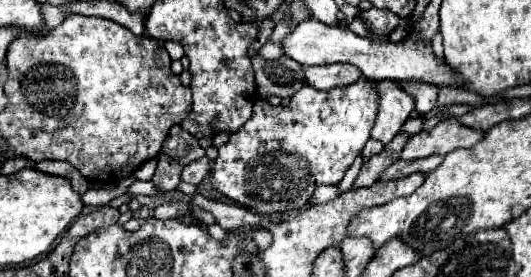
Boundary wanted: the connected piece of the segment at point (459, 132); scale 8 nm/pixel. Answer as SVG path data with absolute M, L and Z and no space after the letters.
M438 122L432 130L420 132L408 140L400 160L420 160L432 154L448 154L456 148L472 148L484 136L482 130L458 126L458 122Z

